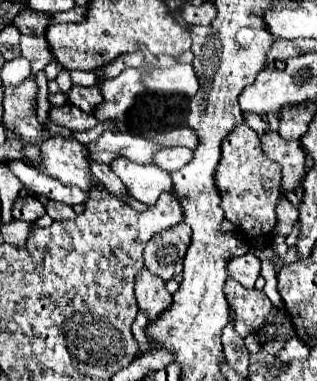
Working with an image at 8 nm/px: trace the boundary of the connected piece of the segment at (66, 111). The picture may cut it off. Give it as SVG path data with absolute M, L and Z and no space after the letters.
M63 105L63 107L51 107L49 117L55 125L67 127L71 131L85 131L97 125L97 119L91 113L83 113L75 105Z

